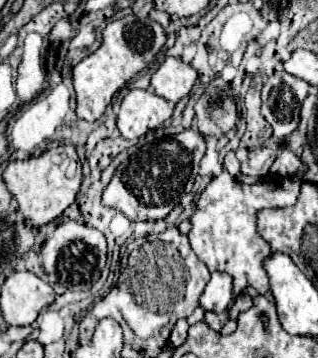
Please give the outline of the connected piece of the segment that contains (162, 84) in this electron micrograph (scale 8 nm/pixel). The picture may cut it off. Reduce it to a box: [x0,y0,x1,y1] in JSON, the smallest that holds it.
[151,56,197,104]

